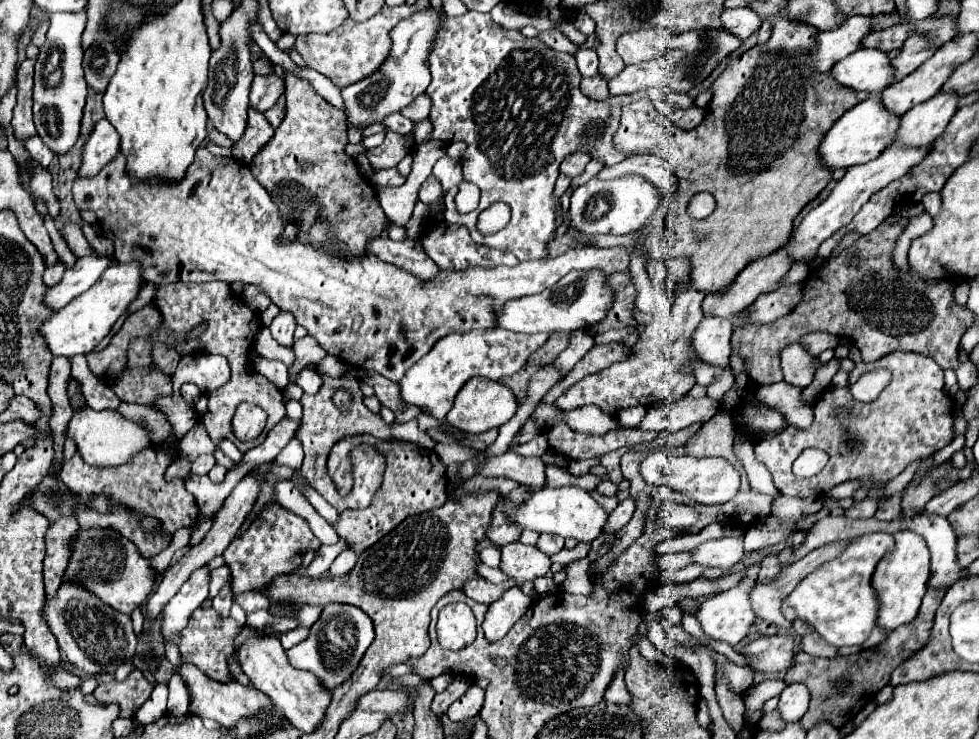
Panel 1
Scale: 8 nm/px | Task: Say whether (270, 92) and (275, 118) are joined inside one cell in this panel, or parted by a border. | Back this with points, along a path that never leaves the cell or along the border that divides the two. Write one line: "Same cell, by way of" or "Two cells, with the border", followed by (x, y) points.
Two cells, with the border (264, 114), (267, 109), (273, 107), (281, 95), (284, 95)

